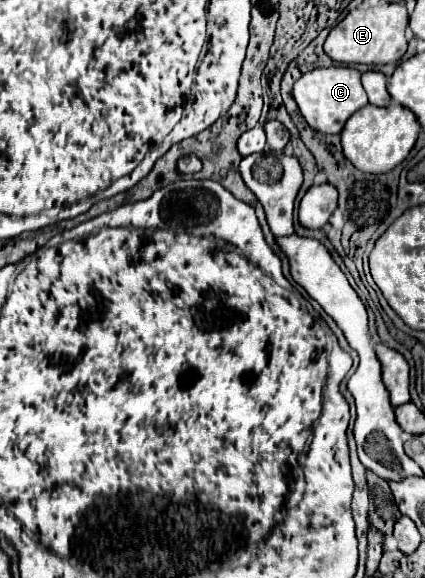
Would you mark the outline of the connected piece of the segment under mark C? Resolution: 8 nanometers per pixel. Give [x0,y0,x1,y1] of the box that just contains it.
[294,66,368,134]

